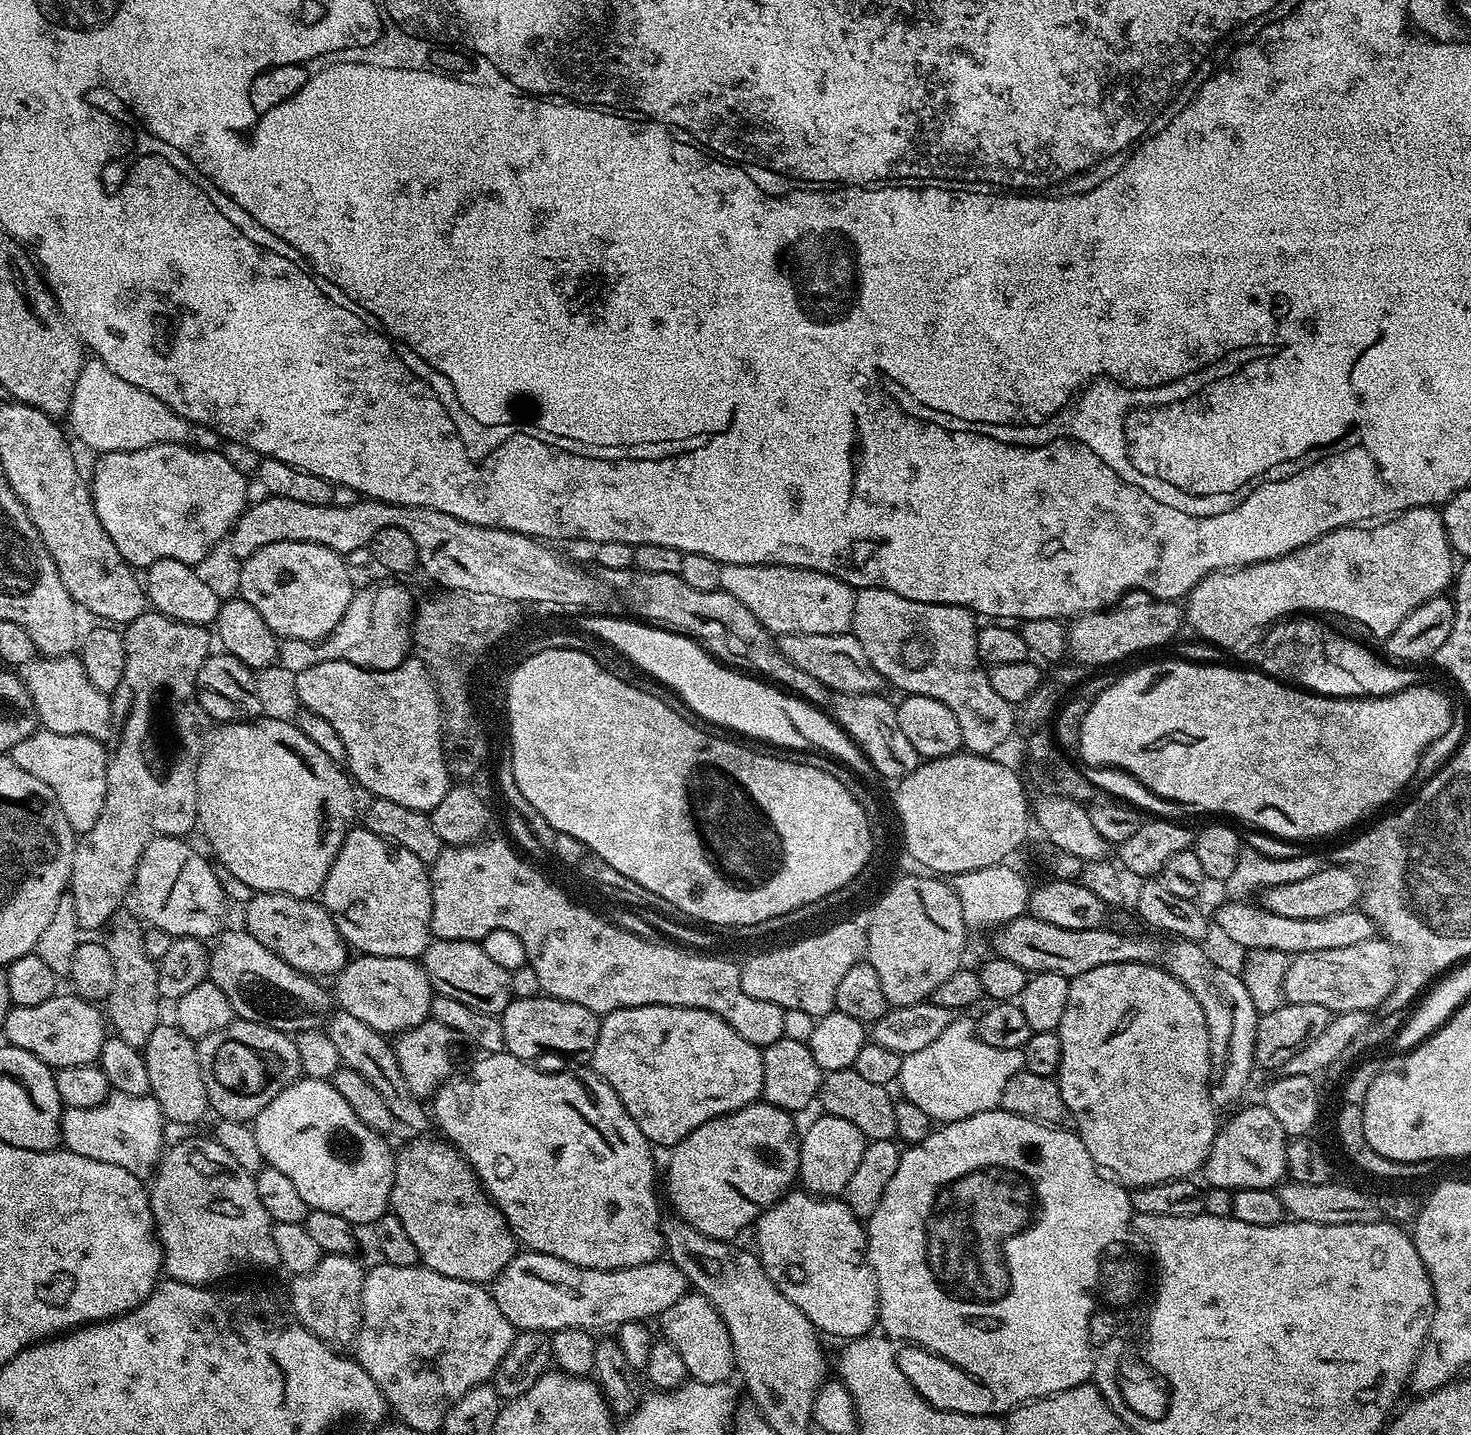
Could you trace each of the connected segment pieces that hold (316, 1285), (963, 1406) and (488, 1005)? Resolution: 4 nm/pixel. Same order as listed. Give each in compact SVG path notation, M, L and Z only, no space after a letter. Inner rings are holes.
M321 1255L318 1266L301 1276L292 1276L292 1304L290 1303L291 1315L296 1317L297 1322L310 1334L314 1334L324 1344L330 1344L337 1350L344 1350L347 1346L355 1345L356 1336L360 1333L360 1295L362 1294L362 1282L364 1281L365 1265L356 1261L355 1255L329 1256Z
M904 1344L897 1349L896 1361L902 1374L906 1374L907 1380L918 1394L922 1394L922 1398L926 1398L936 1409L971 1416L988 1416L997 1413L998 1405L990 1388L966 1374L960 1367L954 1366L948 1359L928 1352L925 1348Z
M433 939L424 952L422 963L433 989L439 995L458 998L458 1002L466 1002L466 1006L474 1006L474 1010L500 1016L514 998L510 986L512 974L496 965L475 940Z

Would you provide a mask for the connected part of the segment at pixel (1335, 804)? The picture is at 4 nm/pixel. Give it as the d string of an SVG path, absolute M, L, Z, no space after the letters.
M1160 660L1157 664L1144 664L1141 668L1136 668L1133 672L1128 672L1125 676L1120 676L1112 685L1109 686L1105 692L1100 692L1096 696L1096 701L1093 699L1088 705L1086 710L1086 718L1082 718L1082 734L1080 735L1080 747L1078 749L1078 755L1081 756L1081 761L1084 764L1093 764L1094 766L1110 766L1111 768L1121 768L1126 770L1132 775L1138 782L1145 784L1149 790L1154 794L1158 794L1164 800L1177 800L1180 804L1187 806L1189 809L1195 810L1195 808L1201 808L1204 812L1221 812L1221 817L1231 818L1233 821L1241 820L1244 824L1253 824L1256 828L1261 828L1264 832L1269 832L1272 836L1281 836L1284 840L1312 840L1315 836L1332 836L1335 832L1340 832L1343 828L1351 826L1355 820L1363 818L1367 812L1372 812L1375 808L1383 806L1387 800L1392 800L1408 783L1415 777L1417 778L1420 771L1420 759L1427 748L1440 738L1448 730L1452 724L1454 715L1454 708L1448 701L1448 696L1444 692L1439 692L1436 688L1431 688L1427 682L1421 682L1410 686L1406 690L1401 692L1395 692L1389 696L1366 696L1363 698L1345 698L1342 696L1318 696L1315 692L1309 692L1299 686L1293 686L1291 683L1275 680L1272 676L1265 676L1263 672L1259 670L1253 670L1253 672L1247 672L1244 668L1223 668L1220 664L1191 664L1188 660Z

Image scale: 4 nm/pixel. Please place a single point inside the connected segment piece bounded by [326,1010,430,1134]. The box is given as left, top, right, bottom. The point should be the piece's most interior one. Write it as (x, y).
(369, 1052)

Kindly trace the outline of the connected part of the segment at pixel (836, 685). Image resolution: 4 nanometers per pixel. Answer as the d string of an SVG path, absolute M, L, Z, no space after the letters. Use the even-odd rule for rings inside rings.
M851 631L842 634L786 634L779 637L778 643L786 659L806 670L806 674L818 678L818 682L825 684L833 693L871 696L885 691L886 682L882 674L874 670L870 658L866 658L866 650L862 650L862 642L858 642Z

